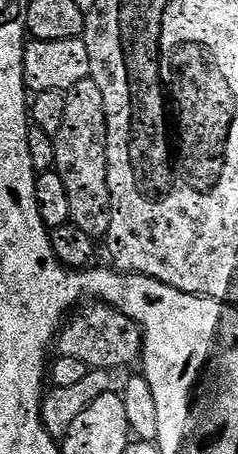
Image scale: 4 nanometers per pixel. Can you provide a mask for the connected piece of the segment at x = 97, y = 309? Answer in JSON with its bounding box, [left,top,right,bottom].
[56,301,142,372]

